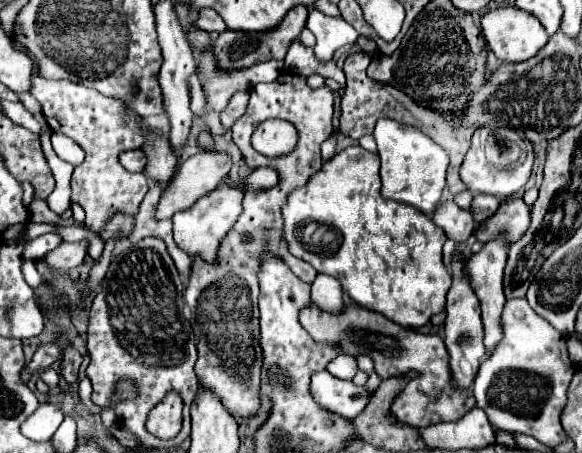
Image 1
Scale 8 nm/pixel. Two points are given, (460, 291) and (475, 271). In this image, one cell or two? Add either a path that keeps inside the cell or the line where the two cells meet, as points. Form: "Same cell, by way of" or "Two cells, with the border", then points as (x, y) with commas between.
Two cells, with the border (465, 261), (465, 280), (470, 284), (480, 302), (484, 347), (486, 347), (487, 356)

